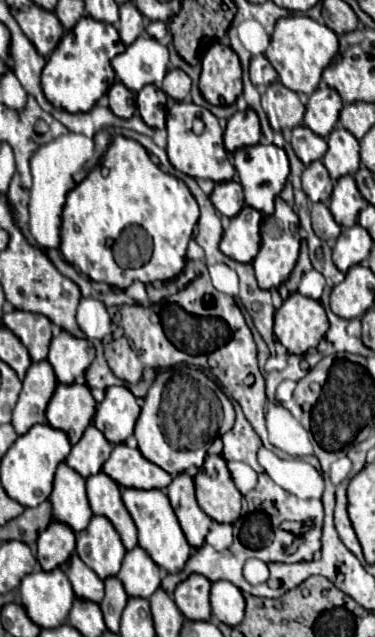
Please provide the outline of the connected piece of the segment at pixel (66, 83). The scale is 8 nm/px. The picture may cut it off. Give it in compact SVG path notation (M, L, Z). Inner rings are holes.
M83 16L75 24L75 28L63 36L59 46L49 56L47 66L43 68L41 86L45 98L55 108L61 108L65 112L89 112L115 82L111 58L121 52L125 52L125 44L121 42L117 30L111 24L103 24L93 20L91 16Z

